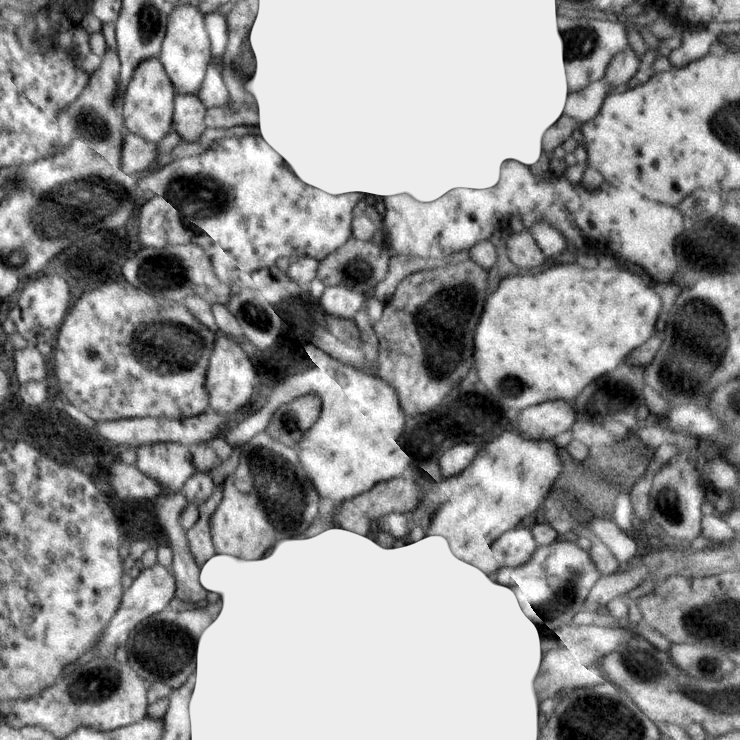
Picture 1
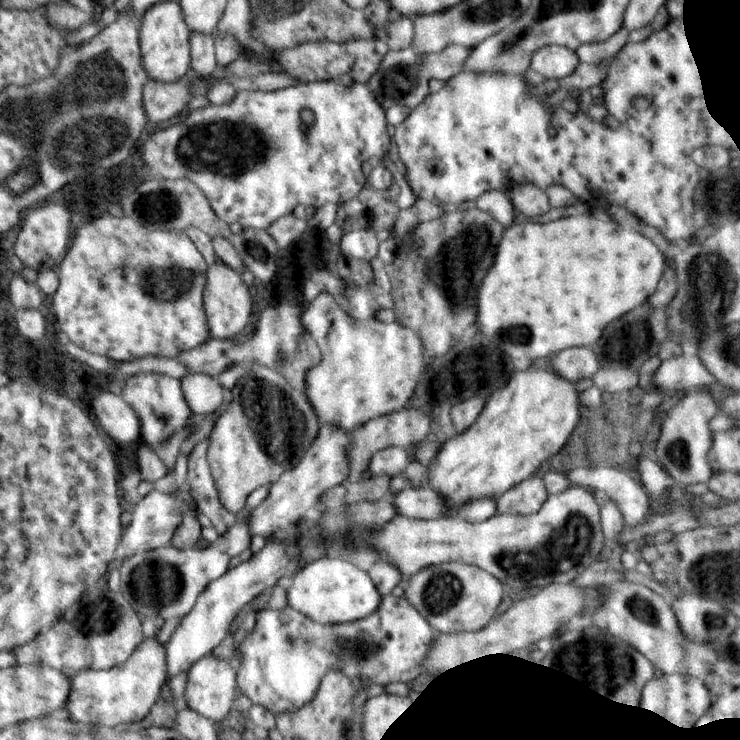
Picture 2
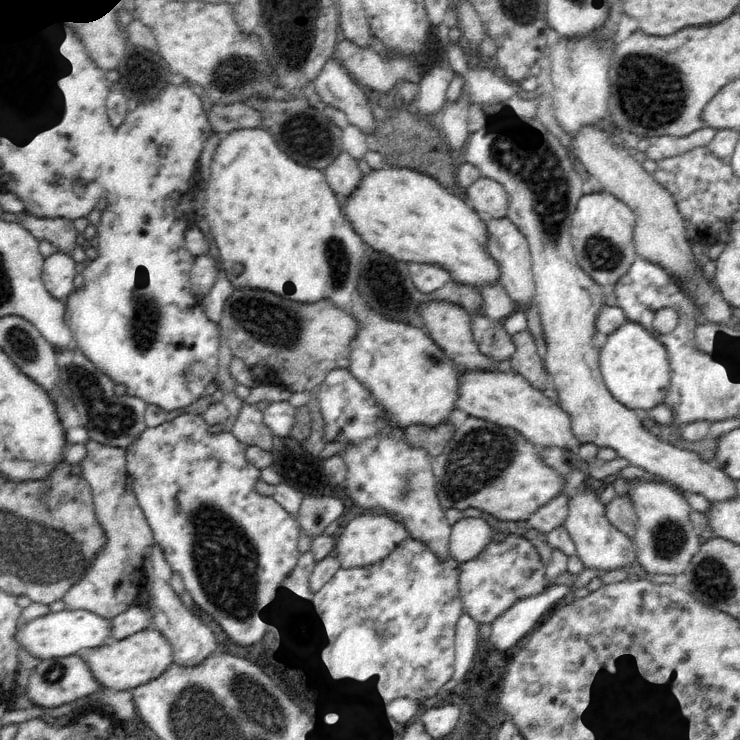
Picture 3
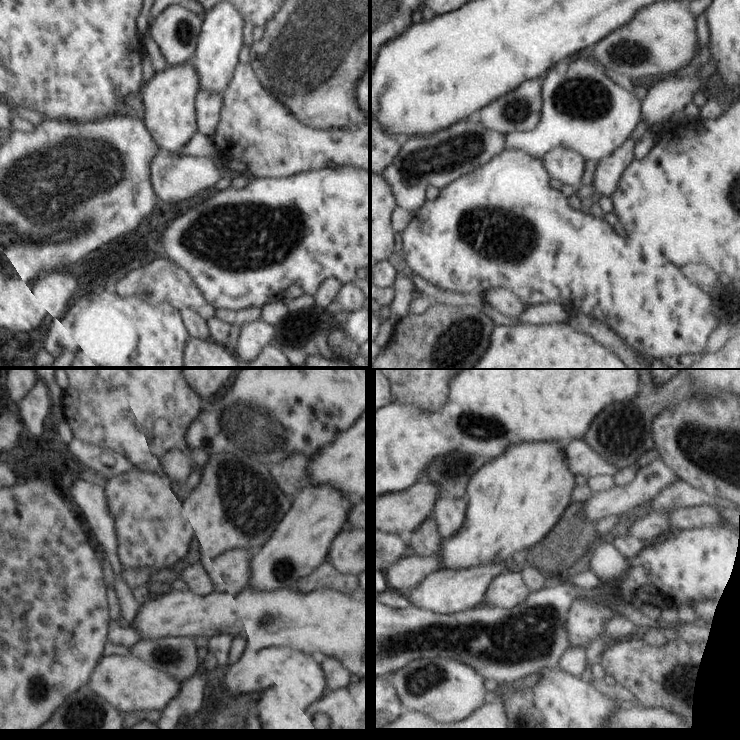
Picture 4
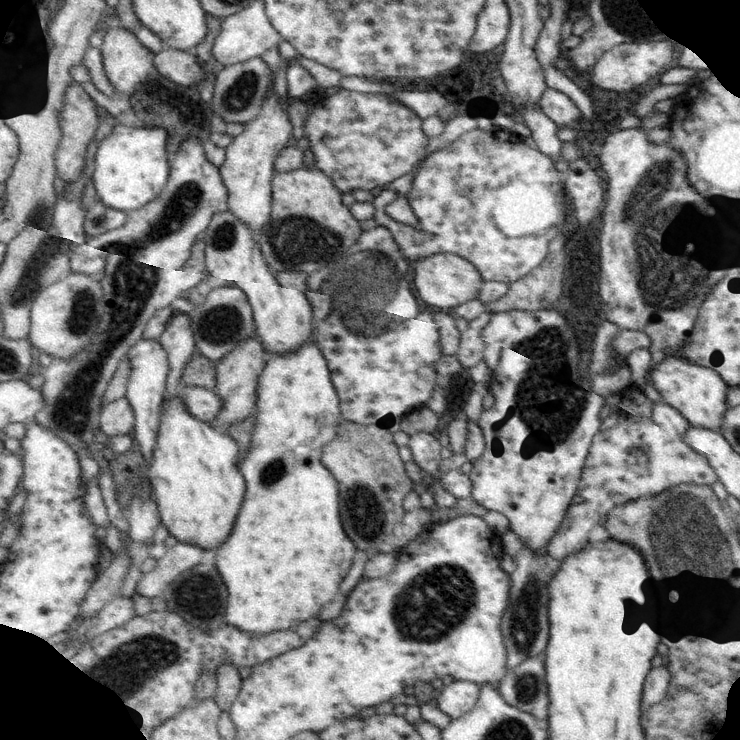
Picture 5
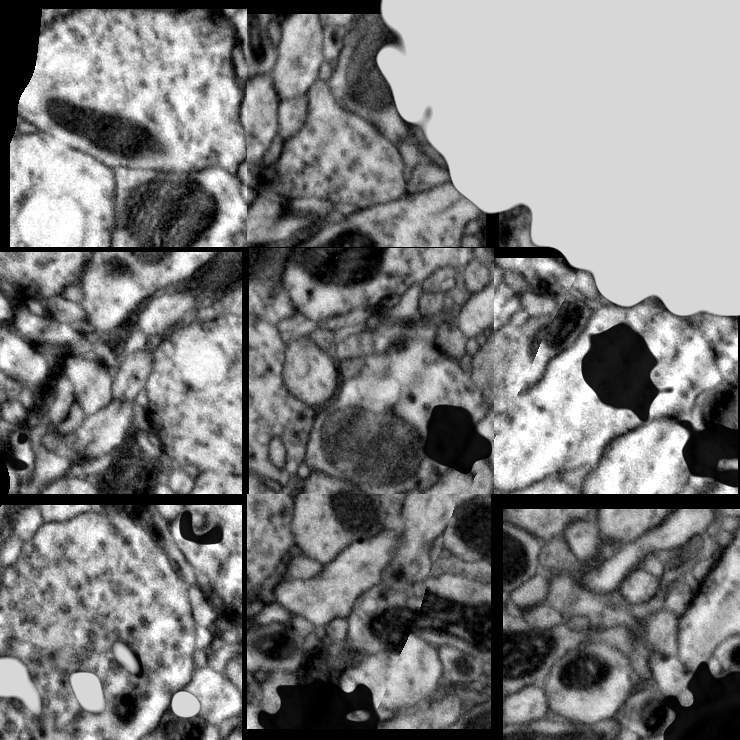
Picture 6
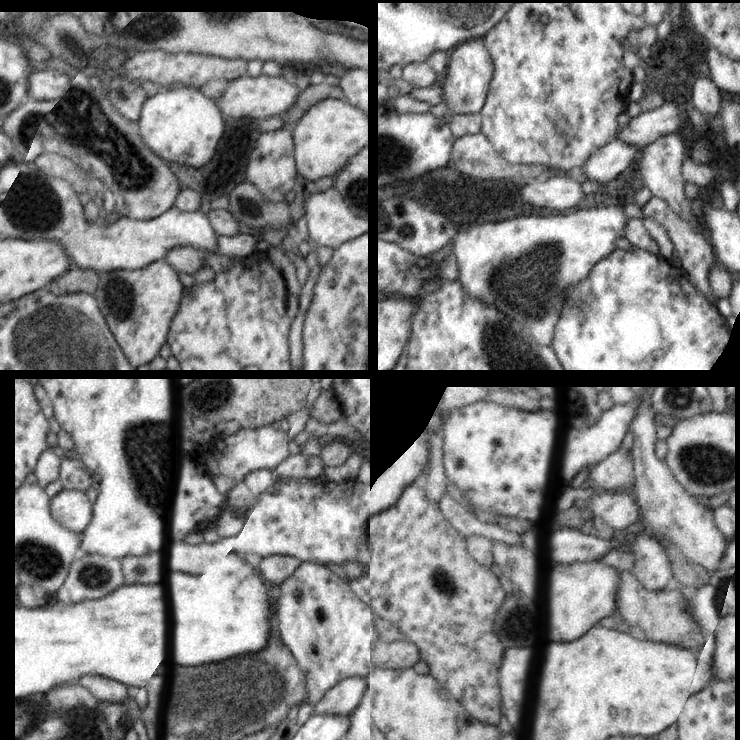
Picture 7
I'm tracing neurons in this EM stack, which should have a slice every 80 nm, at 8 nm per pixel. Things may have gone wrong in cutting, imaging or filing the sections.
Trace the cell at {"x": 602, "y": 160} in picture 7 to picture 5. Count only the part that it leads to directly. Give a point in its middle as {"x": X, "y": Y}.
{"x": 543, "y": 131}

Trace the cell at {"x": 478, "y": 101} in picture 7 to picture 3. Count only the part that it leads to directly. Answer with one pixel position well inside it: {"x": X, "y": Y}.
{"x": 366, "y": 538}

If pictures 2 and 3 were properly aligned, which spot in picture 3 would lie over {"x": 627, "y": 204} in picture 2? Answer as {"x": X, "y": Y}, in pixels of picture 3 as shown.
{"x": 180, "y": 173}

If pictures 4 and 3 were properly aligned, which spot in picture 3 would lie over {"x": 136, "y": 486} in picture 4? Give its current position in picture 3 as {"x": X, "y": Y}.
{"x": 480, "y": 600}

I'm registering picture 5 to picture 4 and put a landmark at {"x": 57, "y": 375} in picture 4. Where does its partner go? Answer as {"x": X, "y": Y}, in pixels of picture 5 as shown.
{"x": 543, "y": 143}

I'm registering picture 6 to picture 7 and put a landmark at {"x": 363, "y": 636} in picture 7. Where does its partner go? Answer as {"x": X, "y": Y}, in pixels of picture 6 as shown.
{"x": 308, "y": 166}

